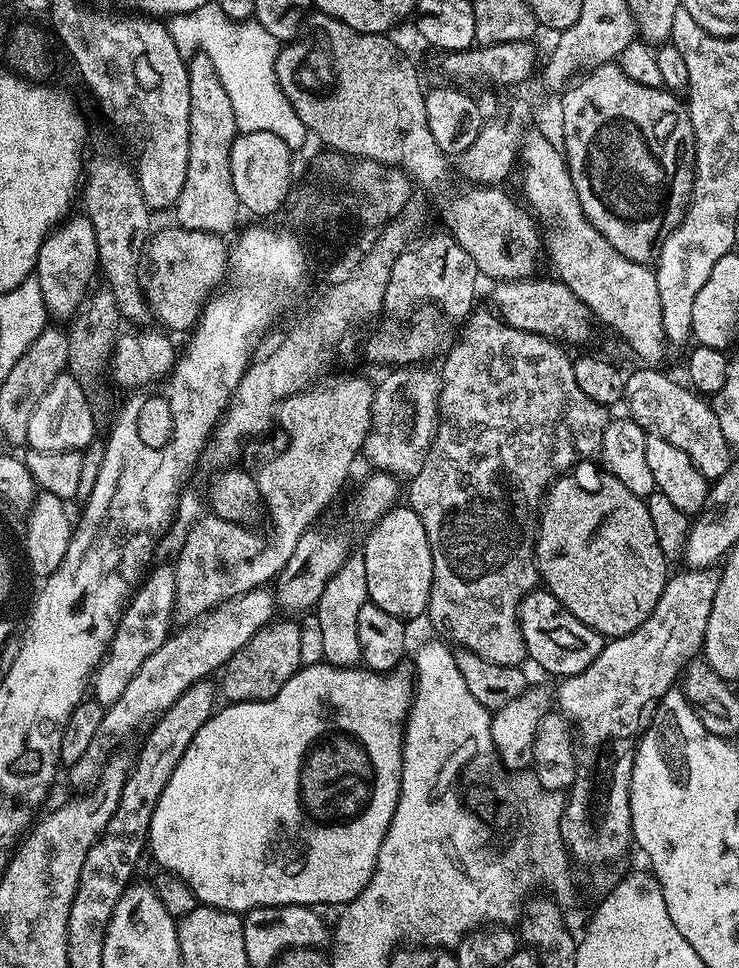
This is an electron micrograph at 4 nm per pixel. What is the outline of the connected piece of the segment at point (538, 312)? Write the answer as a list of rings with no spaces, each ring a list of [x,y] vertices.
[[[559,278],[552,280],[510,280],[495,285],[492,300],[501,320],[518,330],[526,330],[530,334],[544,336],[547,340],[555,340],[568,344],[584,344],[592,336],[594,317],[592,312]]]

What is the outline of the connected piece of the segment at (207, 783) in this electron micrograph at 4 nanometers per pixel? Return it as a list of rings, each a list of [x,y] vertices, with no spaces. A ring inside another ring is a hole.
[[[321,662],[301,667],[300,671],[292,675],[290,682],[286,682],[286,686],[278,690],[272,700],[245,704],[229,703],[224,706],[228,708],[221,707],[213,711],[206,726],[202,726],[202,730],[194,734],[194,742],[186,746],[182,762],[174,766],[174,774],[170,774],[170,782],[166,782],[166,790],[162,790],[158,798],[158,806],[148,827],[147,847],[150,849],[150,856],[152,852],[153,858],[160,863],[159,867],[163,871],[181,876],[190,886],[190,890],[194,890],[197,901],[209,908],[221,908],[227,912],[243,914],[251,908],[279,904],[349,904],[368,884],[368,879],[376,868],[382,838],[386,838],[386,830],[398,806],[404,757],[404,725],[408,723],[413,695],[414,668],[411,663],[401,662],[389,672],[369,672],[363,666],[339,668],[335,664]]]

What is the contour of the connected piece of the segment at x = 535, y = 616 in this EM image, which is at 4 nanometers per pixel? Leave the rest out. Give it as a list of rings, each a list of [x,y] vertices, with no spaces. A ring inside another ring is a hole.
[[[534,590],[520,604],[520,629],[526,642],[528,660],[555,678],[582,674],[603,650],[605,637],[595,632],[586,622],[574,618],[558,598],[547,590]],[[541,591],[541,592],[540,592]]]

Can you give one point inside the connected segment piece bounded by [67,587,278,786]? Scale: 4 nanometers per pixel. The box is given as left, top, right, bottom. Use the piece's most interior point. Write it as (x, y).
(190, 655)

